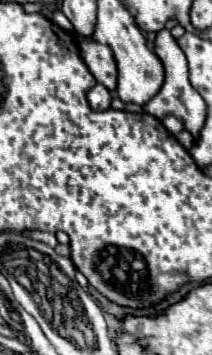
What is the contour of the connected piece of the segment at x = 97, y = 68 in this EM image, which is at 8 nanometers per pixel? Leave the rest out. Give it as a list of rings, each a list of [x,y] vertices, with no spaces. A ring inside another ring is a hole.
[[[81,43],[81,57],[87,63],[93,77],[105,85],[107,89],[115,89],[117,85],[117,65],[113,59],[113,51],[101,43]]]

